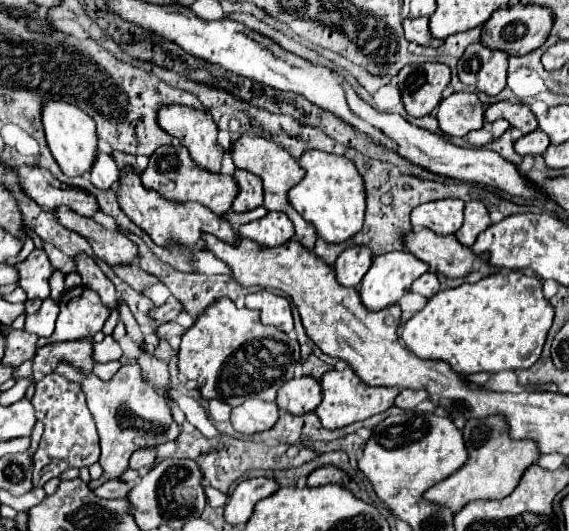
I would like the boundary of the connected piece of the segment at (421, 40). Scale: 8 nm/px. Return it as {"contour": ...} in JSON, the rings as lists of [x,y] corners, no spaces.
{"contour":[[[429,17],[405,19],[403,21],[403,29],[405,29],[405,39],[407,41],[415,41],[417,45],[423,45],[423,47],[439,47],[443,43],[443,41],[437,41],[429,33]]]}

